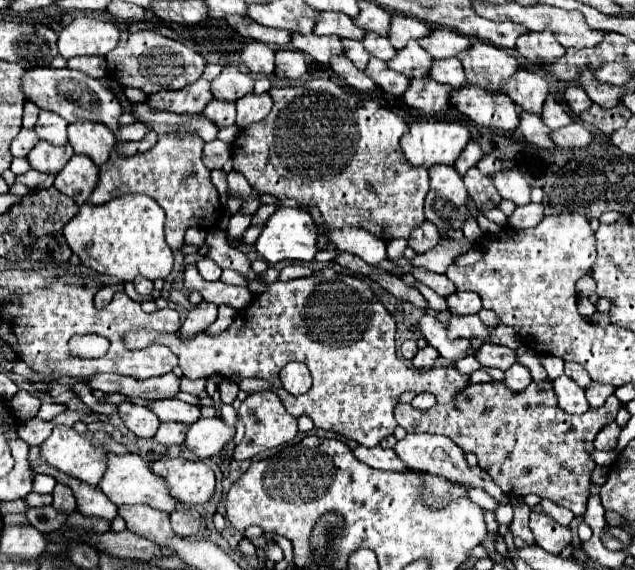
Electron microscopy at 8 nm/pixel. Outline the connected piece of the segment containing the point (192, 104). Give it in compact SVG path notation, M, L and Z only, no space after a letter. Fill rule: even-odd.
M198 79L190 87L184 87L184 89L178 89L178 91L154 93L148 99L152 109L164 109L164 111L186 113L186 115L202 113L206 103L210 103L210 101L212 101L210 81L206 81L206 79Z

